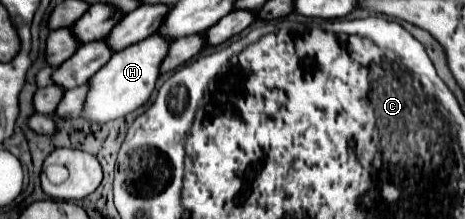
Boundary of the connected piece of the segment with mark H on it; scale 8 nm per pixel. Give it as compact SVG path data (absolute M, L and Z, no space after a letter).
M153 33L151 37L117 51L109 59L109 63L105 67L101 67L89 79L91 89L89 89L89 97L85 101L85 117L89 121L107 123L107 121L125 117L127 113L139 109L151 97L151 93L155 89L155 81L159 77L161 61L169 53L169 43L171 43L169 39L161 37L159 33Z

